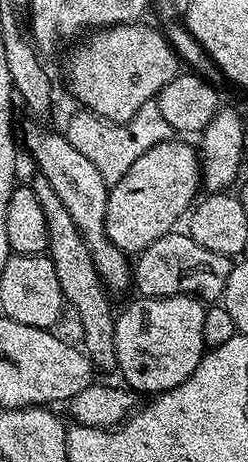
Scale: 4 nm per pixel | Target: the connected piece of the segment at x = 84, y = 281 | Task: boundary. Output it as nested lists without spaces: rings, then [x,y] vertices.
[[[23,151],[16,156],[16,170],[20,176],[33,173],[32,179],[29,179],[31,190],[37,198],[37,203],[41,206],[41,211],[44,212],[45,225],[47,227],[47,253],[51,261],[55,264],[57,281],[60,283],[60,289],[63,292],[66,304],[75,308],[75,313],[79,316],[79,321],[83,324],[83,341],[81,340],[82,348],[85,350],[88,357],[91,359],[91,364],[96,370],[111,369],[114,370],[117,366],[117,347],[115,346],[115,318],[116,314],[111,313],[111,301],[108,290],[105,288],[103,281],[99,278],[99,272],[95,269],[95,264],[91,258],[89,247],[85,243],[85,239],[81,235],[81,231],[77,231],[77,223],[73,223],[69,211],[65,208],[65,203],[61,203],[61,198],[58,197],[57,191],[49,184],[49,179],[46,179],[41,172],[36,172],[37,166],[34,158],[30,153]]]

